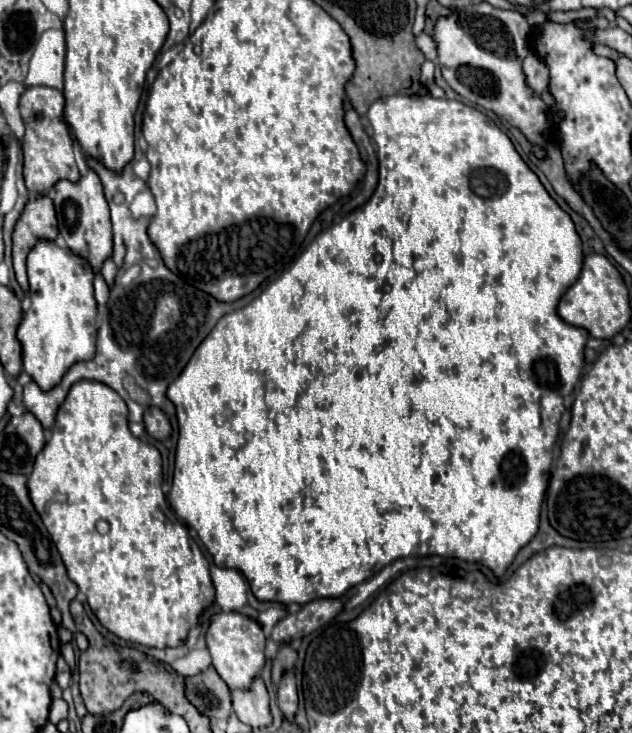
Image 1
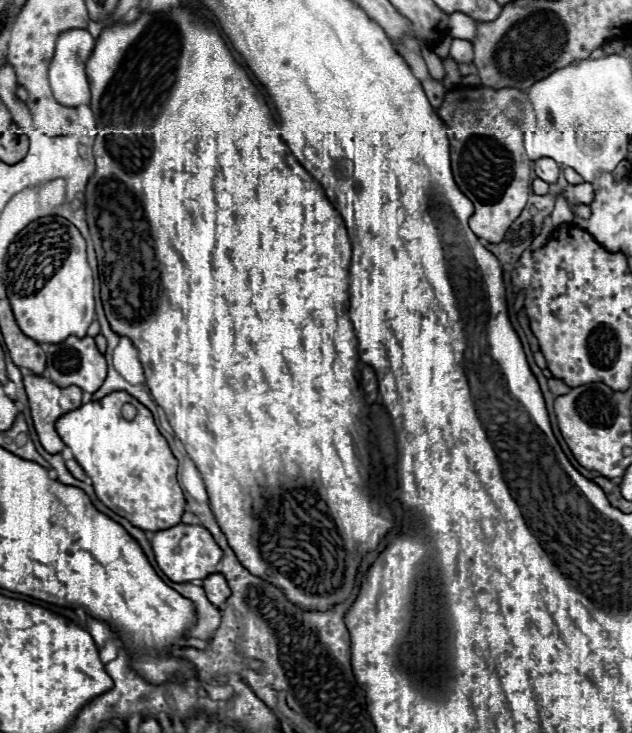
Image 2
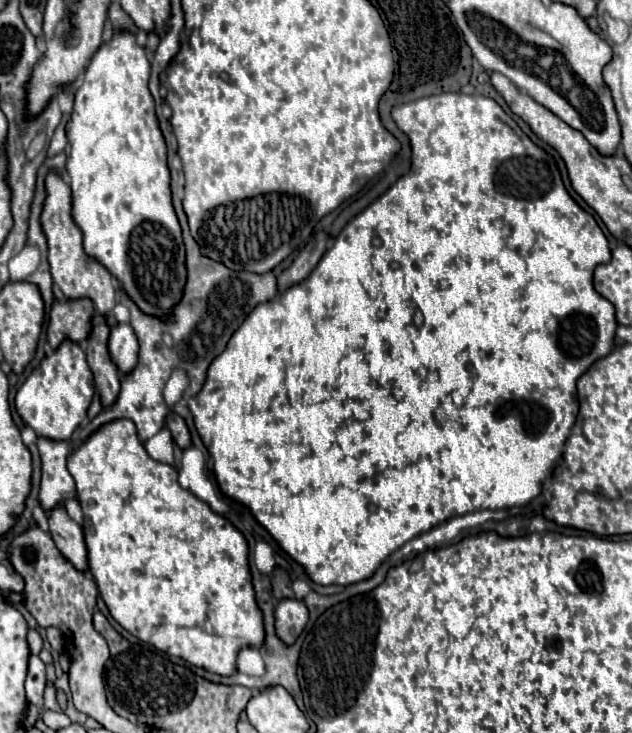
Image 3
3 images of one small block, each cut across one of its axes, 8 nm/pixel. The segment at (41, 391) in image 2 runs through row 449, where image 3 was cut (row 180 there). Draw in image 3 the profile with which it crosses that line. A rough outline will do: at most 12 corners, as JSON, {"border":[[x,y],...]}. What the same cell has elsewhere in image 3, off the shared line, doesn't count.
{"border":[[46,174],[40,224],[66,298],[92,298],[116,326],[112,274],[84,252],[70,186]]}

